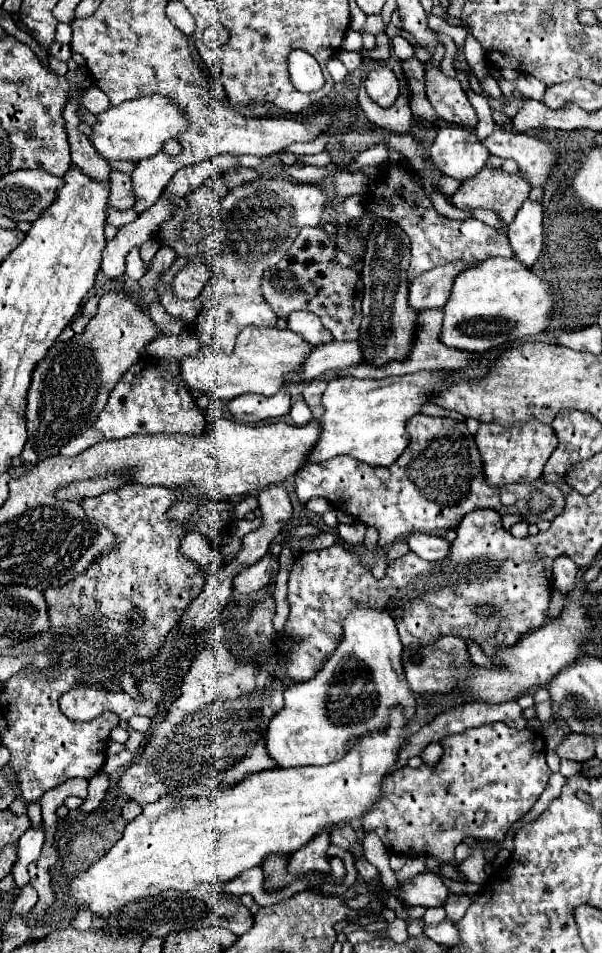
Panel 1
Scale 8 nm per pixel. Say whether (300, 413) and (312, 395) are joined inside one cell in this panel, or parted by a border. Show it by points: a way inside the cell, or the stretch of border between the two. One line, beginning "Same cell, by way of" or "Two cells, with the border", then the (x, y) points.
Two cells, with the border (300, 398), (302, 400), (305, 400), (305, 403), (307, 403), (307, 405), (311, 408), (314, 418)

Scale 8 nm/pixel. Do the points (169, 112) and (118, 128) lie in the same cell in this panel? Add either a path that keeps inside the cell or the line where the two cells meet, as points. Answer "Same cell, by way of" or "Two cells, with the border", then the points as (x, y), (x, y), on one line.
Same cell, by way of (144, 125)

